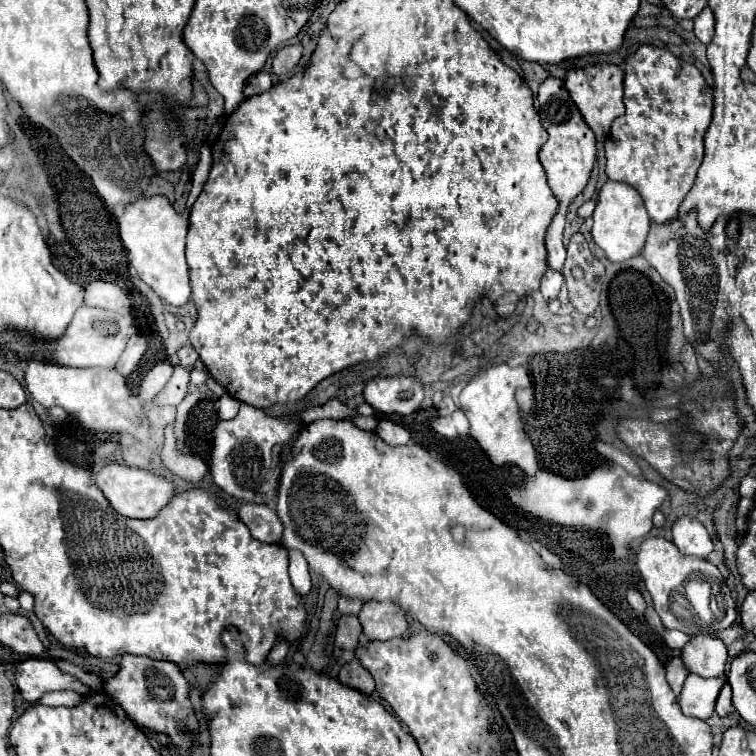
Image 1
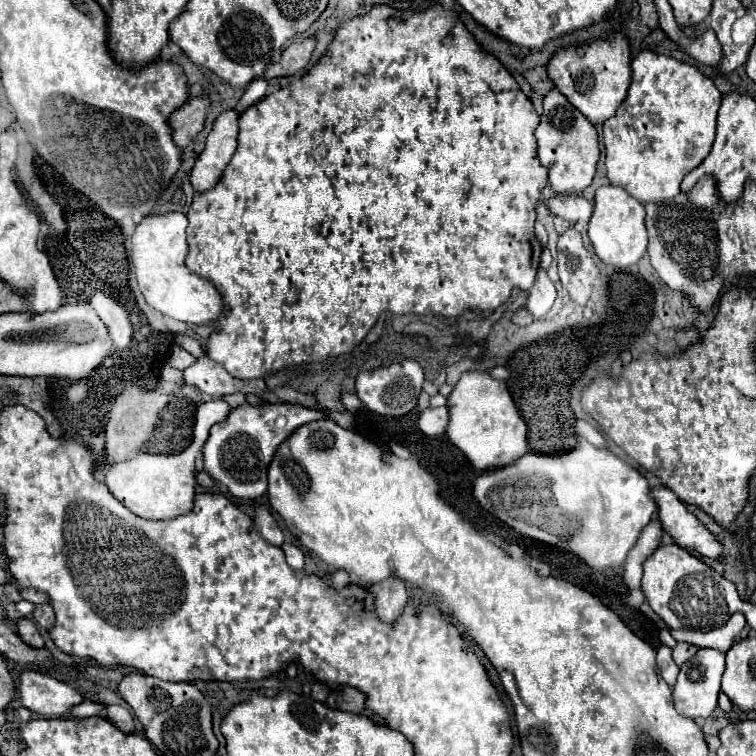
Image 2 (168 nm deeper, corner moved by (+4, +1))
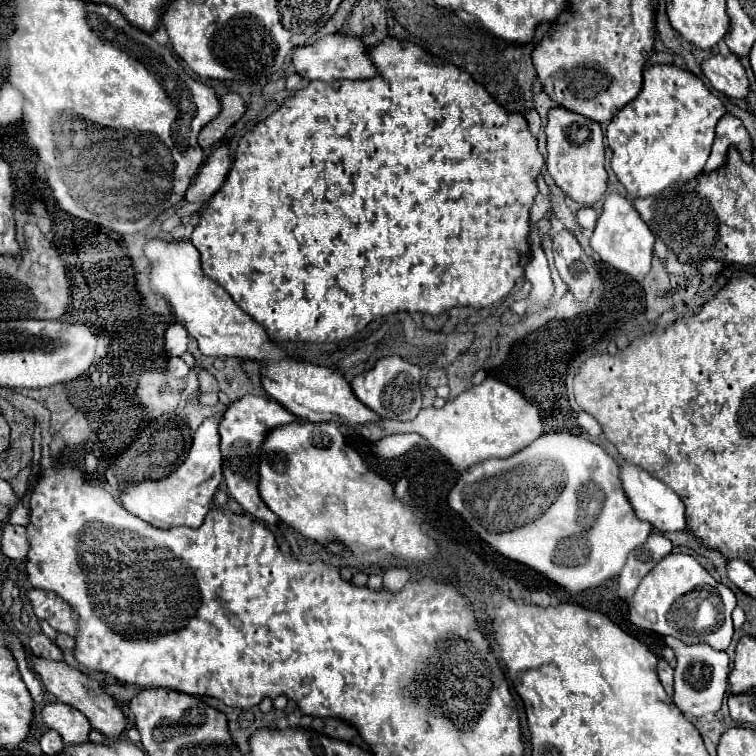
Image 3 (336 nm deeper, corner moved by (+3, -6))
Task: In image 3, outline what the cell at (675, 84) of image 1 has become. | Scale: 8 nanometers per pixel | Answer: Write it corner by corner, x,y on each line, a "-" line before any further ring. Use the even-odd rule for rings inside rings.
652,65
644,71
644,87
640,95
624,105
606,129
608,147
612,149
612,169
630,197
648,197
676,183
690,181
702,173
714,143
716,123
724,117
724,103
694,73
676,65

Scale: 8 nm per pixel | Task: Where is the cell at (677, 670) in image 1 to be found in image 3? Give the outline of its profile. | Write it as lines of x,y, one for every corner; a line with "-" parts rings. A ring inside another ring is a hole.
660,661
658,663
658,679
662,683
662,687
666,689
668,695
672,695
672,667
666,663
666,661

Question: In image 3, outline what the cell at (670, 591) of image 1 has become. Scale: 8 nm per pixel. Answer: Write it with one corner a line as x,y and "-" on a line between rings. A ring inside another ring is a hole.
670,553
644,577
630,603
630,621
646,631
658,635
672,635
684,643
706,641
714,649
726,649
732,641
730,613
736,607
736,595
726,585
712,579
712,575
690,555

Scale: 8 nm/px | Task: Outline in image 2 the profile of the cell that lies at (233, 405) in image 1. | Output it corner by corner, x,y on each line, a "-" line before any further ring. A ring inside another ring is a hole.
211,400
201,404
195,413
193,444
187,450
173,456
141,452
127,462
113,464
105,474
105,484
109,492
135,516
145,520
167,520
191,510
195,496
195,458
201,456
201,444
207,440
209,428
217,422
223,422
229,412
231,408
223,400

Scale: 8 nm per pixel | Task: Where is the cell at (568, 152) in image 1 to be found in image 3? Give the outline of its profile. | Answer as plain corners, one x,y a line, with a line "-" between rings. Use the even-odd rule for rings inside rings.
554,107
548,113
546,137
548,137
546,165
556,185
580,205
596,203
606,193
606,185
608,185
608,173
604,167
604,135
600,125
564,107

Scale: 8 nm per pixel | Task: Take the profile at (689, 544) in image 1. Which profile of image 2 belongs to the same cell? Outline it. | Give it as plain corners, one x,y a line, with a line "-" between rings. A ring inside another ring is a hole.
653,486
651,498
659,506
659,520
663,530
669,532
675,544
709,558
717,558
721,554
721,544
715,540
715,536
685,508
685,504
669,488

